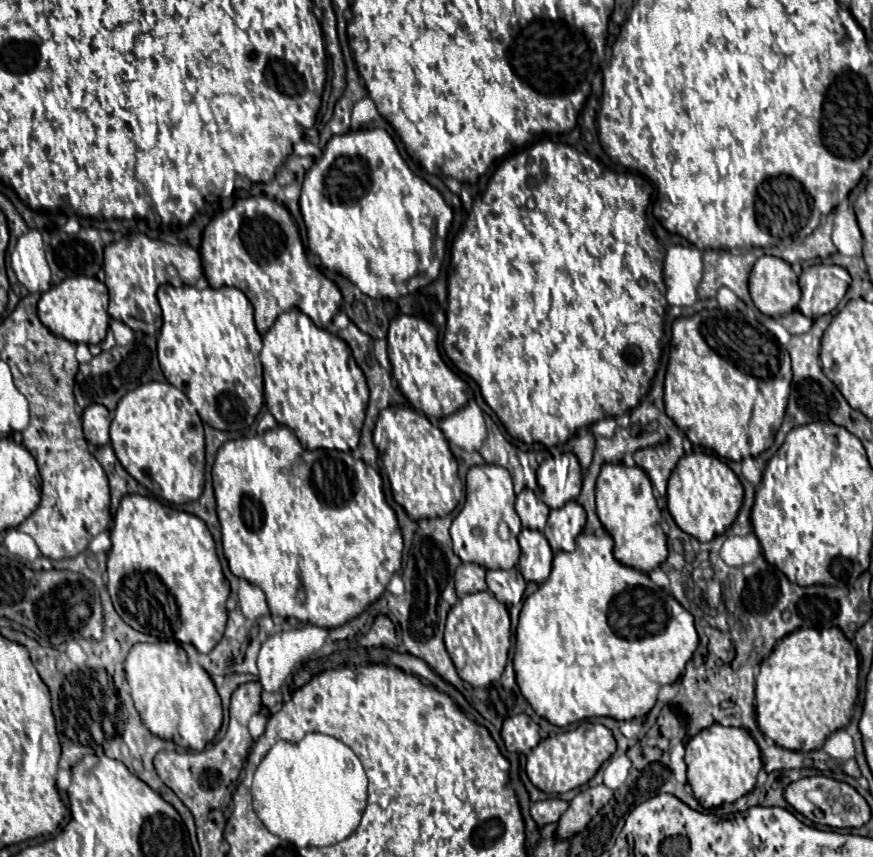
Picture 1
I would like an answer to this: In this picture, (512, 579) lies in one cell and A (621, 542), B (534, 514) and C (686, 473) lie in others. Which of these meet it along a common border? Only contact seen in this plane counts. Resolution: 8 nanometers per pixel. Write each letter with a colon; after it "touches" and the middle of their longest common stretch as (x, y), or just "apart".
A: apart
B: apart
C: apart

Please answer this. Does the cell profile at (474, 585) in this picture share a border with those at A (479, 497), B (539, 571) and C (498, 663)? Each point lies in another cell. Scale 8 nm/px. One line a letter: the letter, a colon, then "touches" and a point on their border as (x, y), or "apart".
A: touches (475, 564)
B: apart
C: touches (473, 592)

